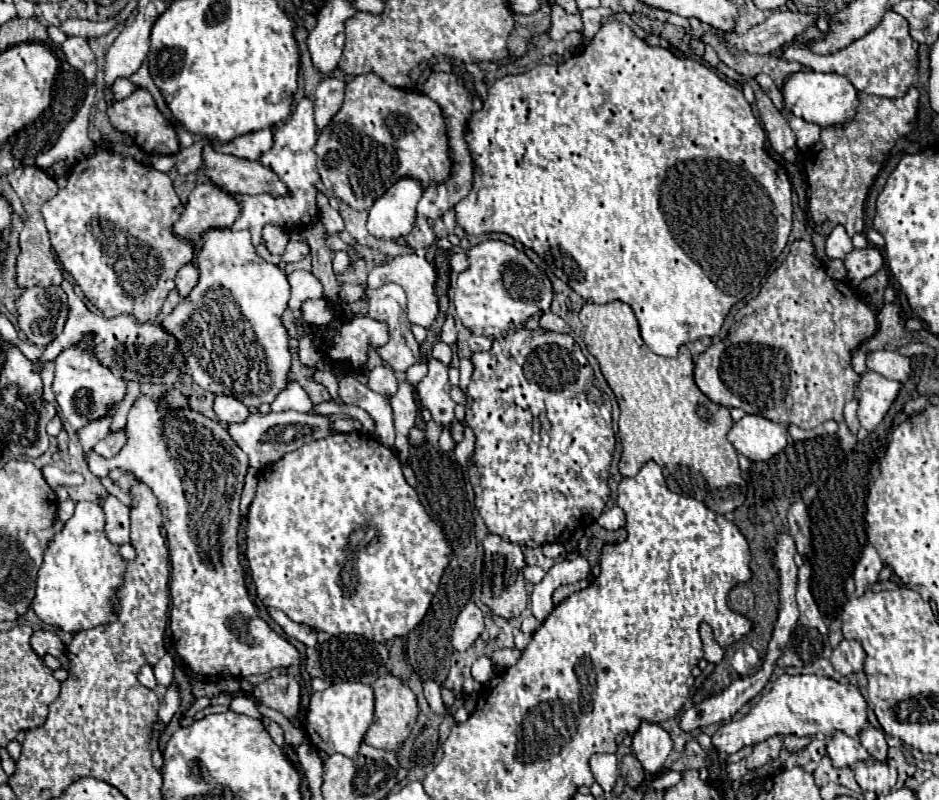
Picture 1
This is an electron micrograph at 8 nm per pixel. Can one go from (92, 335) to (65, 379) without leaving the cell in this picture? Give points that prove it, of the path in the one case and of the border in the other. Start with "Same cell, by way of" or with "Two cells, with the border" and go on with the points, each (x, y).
Two cells, with the border (54, 363), (54, 360), (58, 358), (61, 351), (67, 350), (69, 347), (85, 344), (86, 348), (99, 359), (102, 366), (108, 367), (126, 383)

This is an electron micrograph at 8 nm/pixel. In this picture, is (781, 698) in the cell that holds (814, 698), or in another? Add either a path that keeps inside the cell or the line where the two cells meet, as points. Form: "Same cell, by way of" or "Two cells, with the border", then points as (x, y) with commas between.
Same cell, by way of (789, 685)

